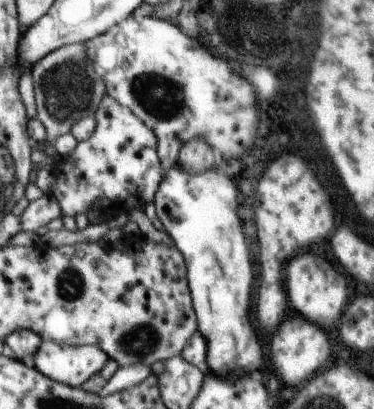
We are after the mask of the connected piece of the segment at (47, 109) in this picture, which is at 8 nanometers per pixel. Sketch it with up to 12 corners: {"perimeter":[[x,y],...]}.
{"perimeter":[[85,42],[31,70],[47,145],[108,93]]}

